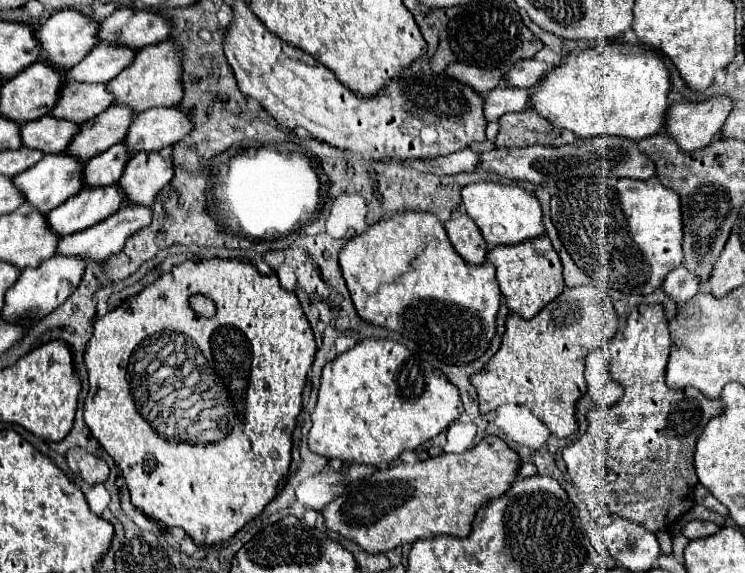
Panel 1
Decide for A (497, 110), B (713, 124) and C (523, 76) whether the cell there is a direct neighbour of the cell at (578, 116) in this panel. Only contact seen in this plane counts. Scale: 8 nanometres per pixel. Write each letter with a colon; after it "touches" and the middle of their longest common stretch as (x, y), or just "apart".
A: touches (530, 99)
B: touches (666, 115)
C: touches (544, 76)

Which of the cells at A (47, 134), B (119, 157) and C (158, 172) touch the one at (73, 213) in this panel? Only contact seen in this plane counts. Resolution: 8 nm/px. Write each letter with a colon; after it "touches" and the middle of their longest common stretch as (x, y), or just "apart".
A: apart
B: touches (102, 185)
C: touches (123, 191)

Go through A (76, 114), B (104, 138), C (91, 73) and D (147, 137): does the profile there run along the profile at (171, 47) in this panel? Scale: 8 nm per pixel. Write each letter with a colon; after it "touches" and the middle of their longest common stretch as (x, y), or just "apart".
A: touches (111, 92)
B: touches (126, 104)
C: touches (125, 67)
D: touches (157, 106)

